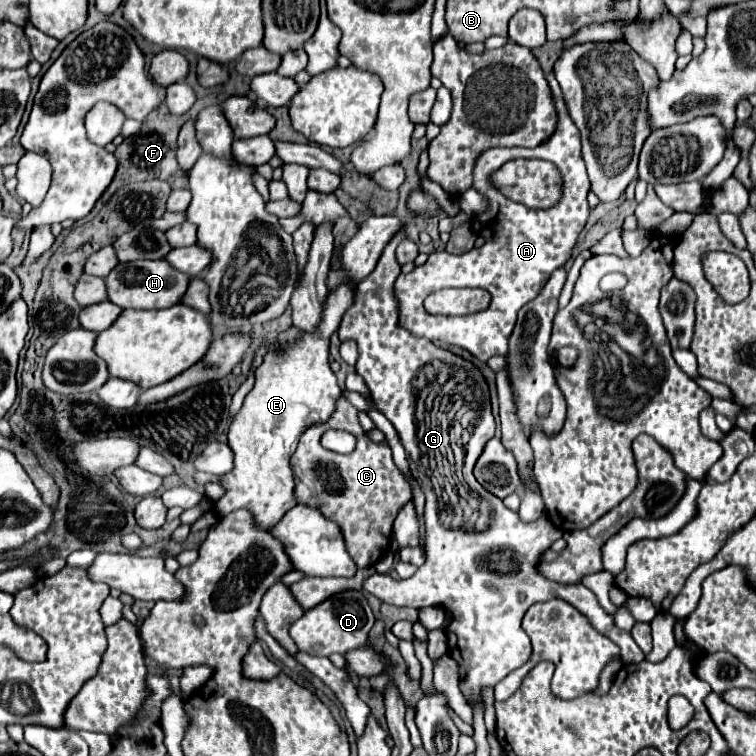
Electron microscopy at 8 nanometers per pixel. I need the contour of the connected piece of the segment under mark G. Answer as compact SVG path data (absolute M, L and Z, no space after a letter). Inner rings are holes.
M405 227L397 231L397 235L393 235L393 239L387 243L373 273L359 283L353 305L341 319L339 339L353 339L357 343L359 359L355 369L367 381L377 411L381 411L397 429L407 451L411 473L425 493L423 543L427 561L409 579L398 581L389 574L375 573L363 583L363 589L367 589L383 603L395 607L423 609L437 605L447 609L453 615L451 629L447 627L448 651L459 661L461 691L465 699L475 699L479 705L483 705L481 687L495 687L495 683L499 683L505 675L527 663L531 645L529 637L521 629L521 619L525 611L537 601L567 601L579 609L599 633L607 635L621 647L621 657L625 663L641 663L645 653L633 641L631 633L615 627L613 617L599 605L591 589L581 583L561 585L539 573L537 565L543 551L547 551L553 541L563 535L563 531L555 527L547 515L533 523L521 521L515 511L507 509L501 499L485 491L473 477L475 459L483 453L485 443L495 435L489 387L473 363L453 355L447 349L435 347L425 337L415 337L407 329L399 327L399 301L393 285L401 273L401 265L395 259L395 249L403 239ZM433 361L465 367L467 371L473 371L477 379L477 389L469 403L463 397L463 407L451 415L445 415L443 411L441 419L433 417L433 407L425 407L425 411L419 407L421 395L419 389L415 389L417 371ZM459 491L471 491L473 499L467 507L459 507ZM481 513L489 515L489 525L483 531L479 531L479 527L475 529L473 519L473 515L479 517Z

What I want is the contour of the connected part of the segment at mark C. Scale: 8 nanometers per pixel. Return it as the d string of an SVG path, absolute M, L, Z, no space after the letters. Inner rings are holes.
M341 397L337 411L329 421L315 423L301 435L291 467L297 481L297 503L319 507L327 519L333 519L341 527L347 551L355 559L357 567L371 567L385 555L393 531L393 521L405 501L411 499L411 487L393 463L389 445L373 443L367 433L361 431L357 413L357 407ZM327 429L353 433L357 437L355 451L349 455L339 455L323 449L319 439Z

